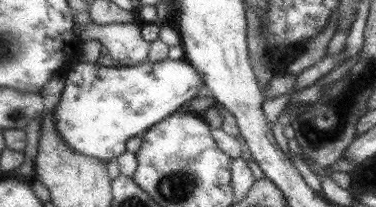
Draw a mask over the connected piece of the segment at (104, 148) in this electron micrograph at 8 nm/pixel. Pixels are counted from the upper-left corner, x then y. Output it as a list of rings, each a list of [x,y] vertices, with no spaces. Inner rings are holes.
[[[166,58],[158,62],[146,60],[123,67],[106,67],[80,60],[72,69],[64,72],[64,77],[64,88],[53,106],[54,126],[58,136],[66,142],[66,146],[70,146],[70,150],[104,162],[120,156],[125,151],[126,141],[134,135],[142,135],[172,113],[185,110],[188,102],[196,97],[198,89],[205,87],[204,80],[198,76],[198,70],[194,70],[194,66],[190,66],[185,59]]]

